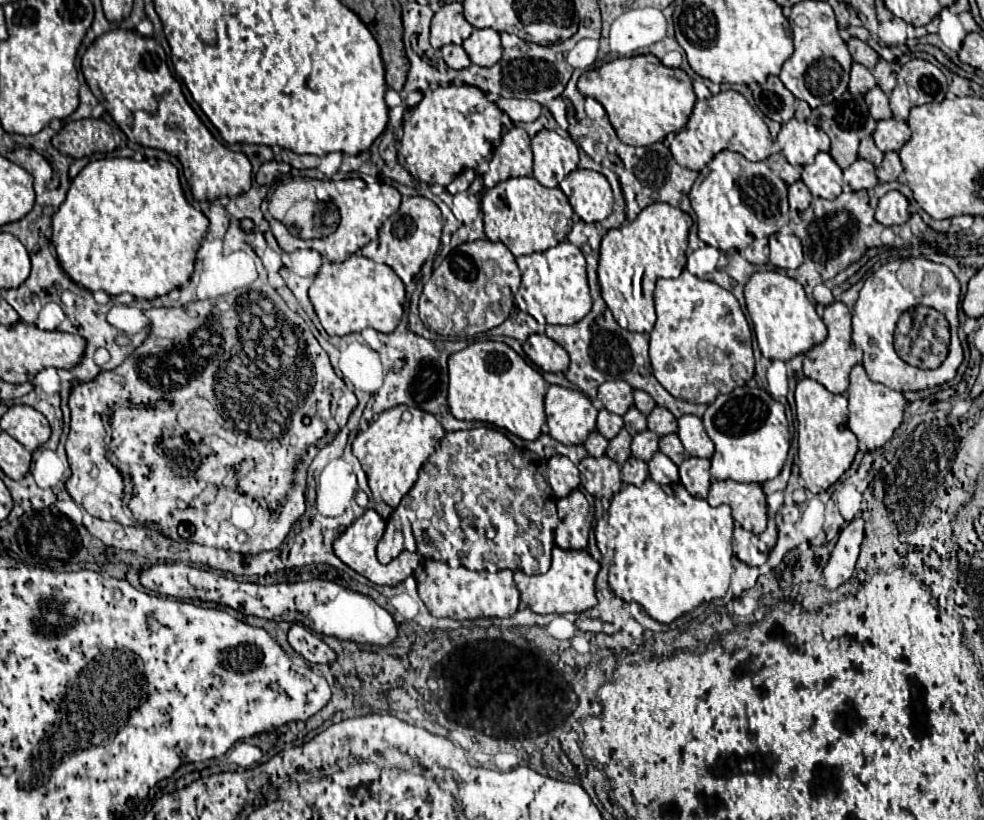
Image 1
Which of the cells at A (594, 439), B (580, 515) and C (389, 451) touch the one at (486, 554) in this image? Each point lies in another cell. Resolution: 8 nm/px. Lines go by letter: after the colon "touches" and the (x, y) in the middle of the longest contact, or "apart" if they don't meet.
A: apart
B: touches (558, 520)
C: touches (425, 461)

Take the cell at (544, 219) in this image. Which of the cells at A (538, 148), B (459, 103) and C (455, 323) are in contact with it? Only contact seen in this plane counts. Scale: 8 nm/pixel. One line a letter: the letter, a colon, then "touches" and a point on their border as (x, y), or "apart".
A: touches (542, 184)
B: apart
C: touches (503, 244)

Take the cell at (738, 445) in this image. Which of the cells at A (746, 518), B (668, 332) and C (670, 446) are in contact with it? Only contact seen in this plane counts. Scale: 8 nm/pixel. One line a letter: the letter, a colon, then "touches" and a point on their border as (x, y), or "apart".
A: touches (736, 481)
B: touches (727, 393)
C: apart

